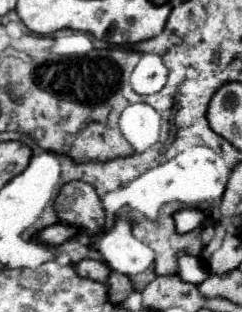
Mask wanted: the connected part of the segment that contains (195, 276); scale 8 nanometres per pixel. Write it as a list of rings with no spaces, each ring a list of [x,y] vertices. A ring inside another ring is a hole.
[[[180,255],[178,263],[180,263],[178,275],[182,275],[182,279],[186,279],[188,283],[198,283],[198,285],[200,285],[200,283],[208,277],[206,267],[202,267],[202,261],[200,261],[200,259],[196,259],[196,257]]]

